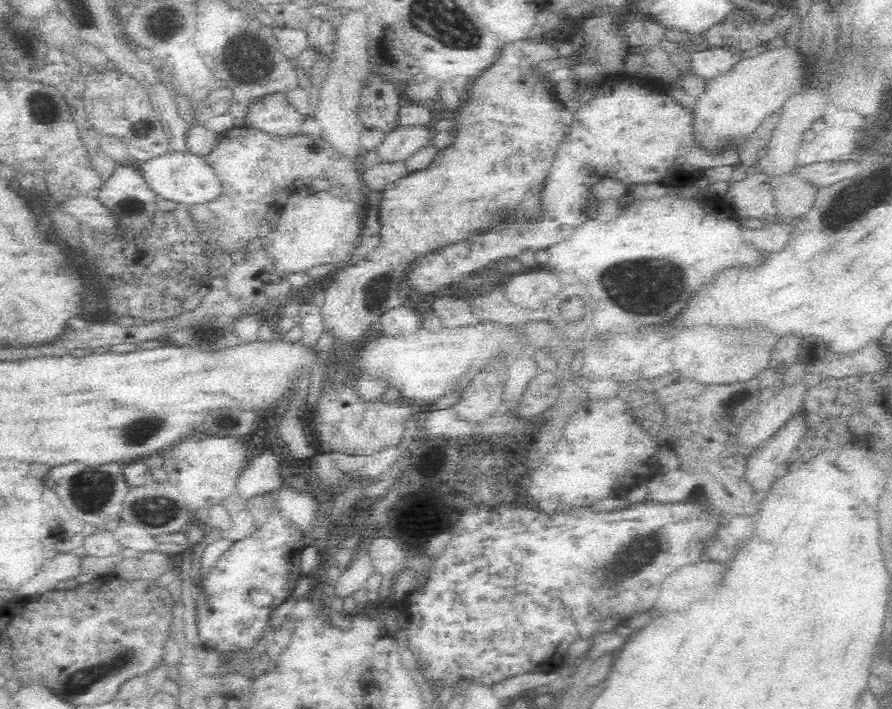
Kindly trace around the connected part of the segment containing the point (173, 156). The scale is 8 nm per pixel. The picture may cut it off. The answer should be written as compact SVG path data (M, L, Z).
M192 152L166 153L149 162L137 165L141 174L149 183L156 196L167 201L173 201L184 206L206 205L216 202L225 193L220 176L214 171L206 159Z

